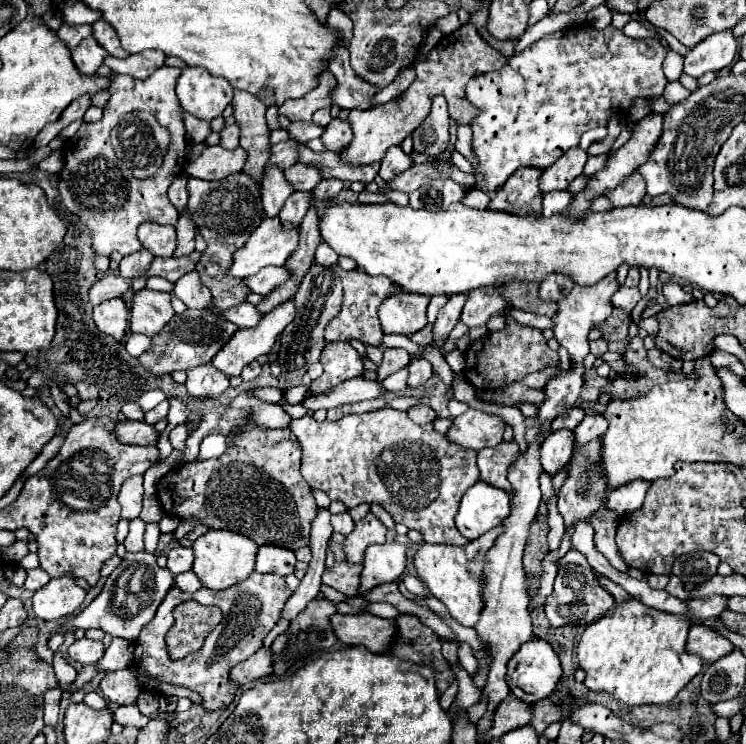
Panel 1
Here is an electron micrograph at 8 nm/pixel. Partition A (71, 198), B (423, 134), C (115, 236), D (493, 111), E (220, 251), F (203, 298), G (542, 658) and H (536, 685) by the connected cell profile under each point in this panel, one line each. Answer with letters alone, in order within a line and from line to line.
A C
B
D
E
F
G H

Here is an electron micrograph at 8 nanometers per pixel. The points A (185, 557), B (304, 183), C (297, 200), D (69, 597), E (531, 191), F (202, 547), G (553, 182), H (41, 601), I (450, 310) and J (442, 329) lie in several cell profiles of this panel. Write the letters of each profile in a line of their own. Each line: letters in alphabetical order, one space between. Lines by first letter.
A
B
C
D H
E
F
G
I J

